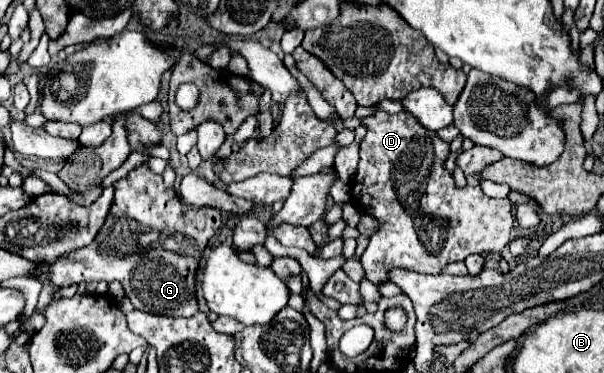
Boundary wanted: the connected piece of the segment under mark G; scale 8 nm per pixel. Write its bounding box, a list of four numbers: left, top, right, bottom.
[35,164,221,318]

